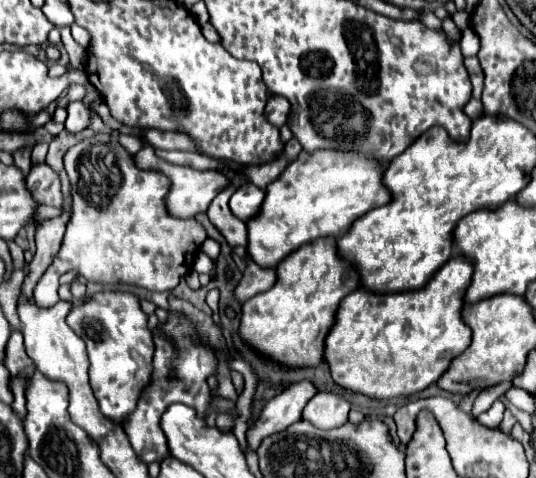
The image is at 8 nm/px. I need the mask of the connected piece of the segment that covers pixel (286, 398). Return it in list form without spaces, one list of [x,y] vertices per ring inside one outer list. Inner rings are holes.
[[[298,382],[286,388],[282,394],[274,396],[254,420],[254,424],[246,432],[246,442],[250,450],[258,450],[260,442],[266,436],[282,432],[300,420],[304,406],[316,394],[316,388],[310,382]]]

